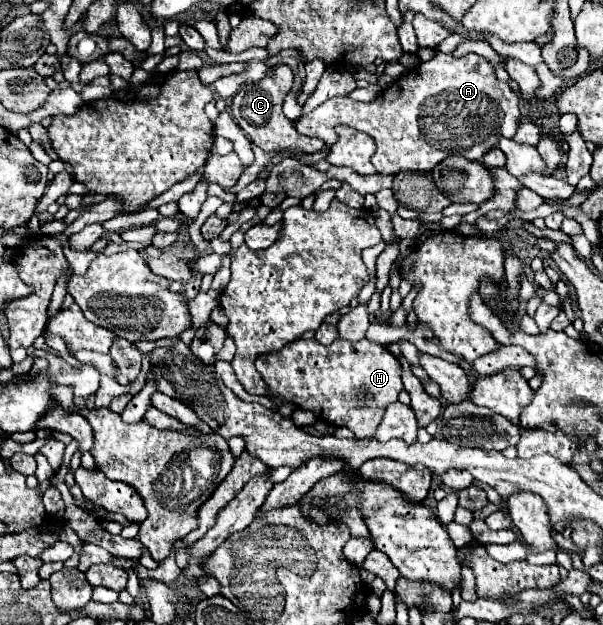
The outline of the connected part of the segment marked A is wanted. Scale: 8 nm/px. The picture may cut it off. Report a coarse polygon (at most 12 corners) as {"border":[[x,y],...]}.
{"border":[[470,52],[436,54],[372,102],[330,98],[296,130],[376,142],[378,174],[480,160],[520,98]]}

